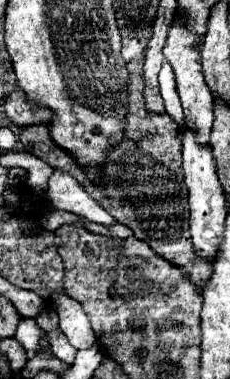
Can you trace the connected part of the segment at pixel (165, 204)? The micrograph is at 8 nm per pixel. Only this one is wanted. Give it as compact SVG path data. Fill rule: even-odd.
M131 73L127 131L123 139L125 143L109 151L109 163L103 173L105 187L101 189L93 187L85 171L73 161L73 157L63 149L59 149L47 135L49 135L47 125L27 125L21 129L19 139L25 151L43 159L53 169L73 175L83 185L83 189L103 209L109 211L109 215L117 223L127 225L139 241L145 241L159 257L163 257L171 265L177 265L181 271L185 271L185 275L197 287L197 291L203 291L205 281L209 281L209 273L213 271L213 265L199 259L193 251L193 243L189 235L189 219L187 219L189 217L187 187L185 187L183 169L181 169L181 141L177 137L177 125L167 113L163 115L147 113L145 101L143 101L143 77Z

